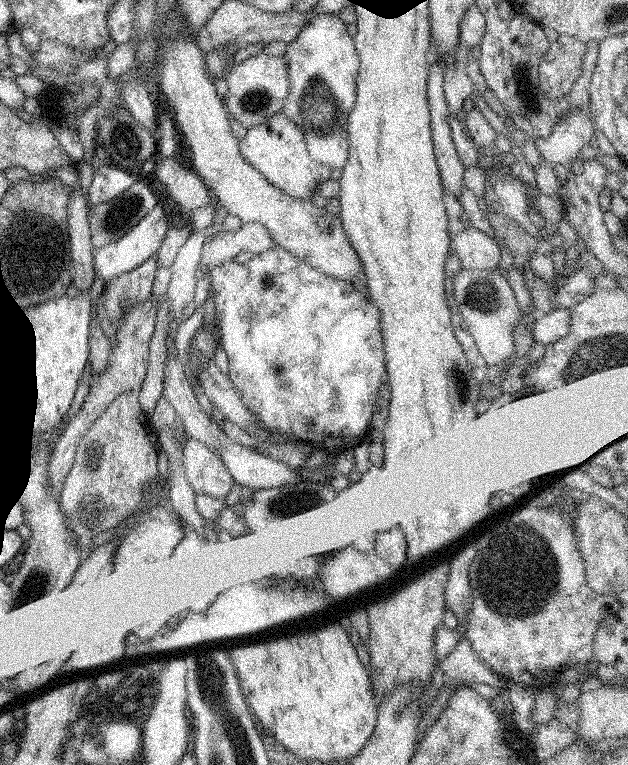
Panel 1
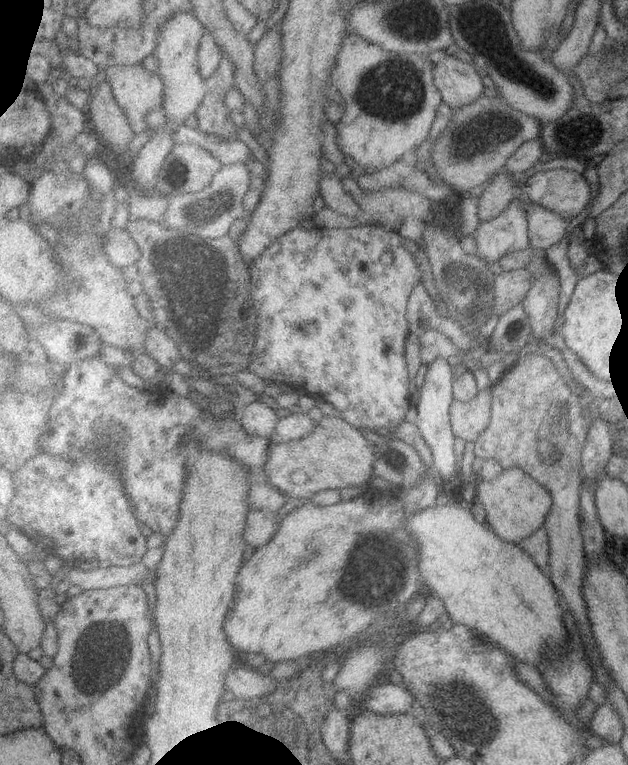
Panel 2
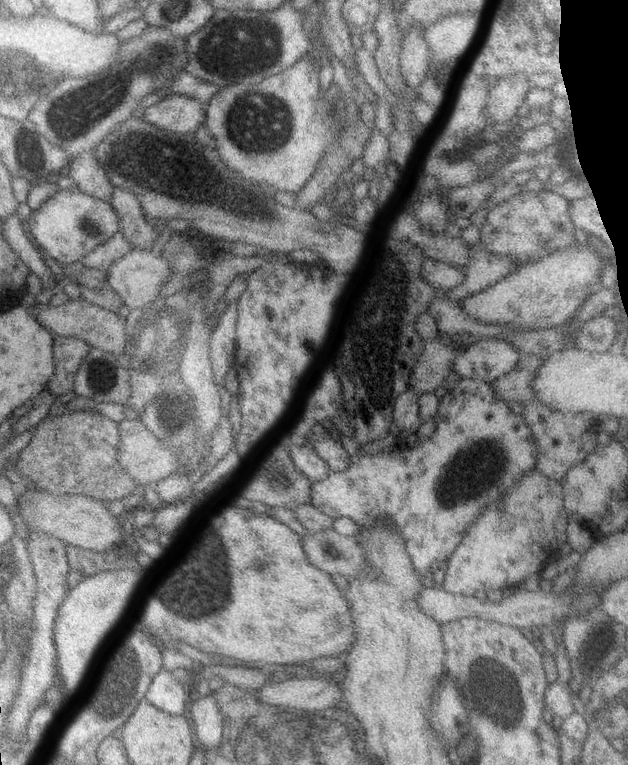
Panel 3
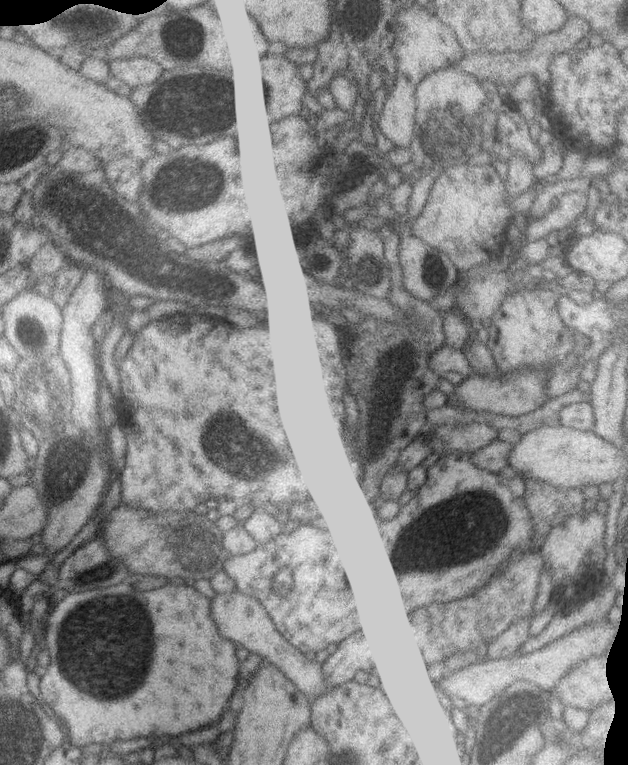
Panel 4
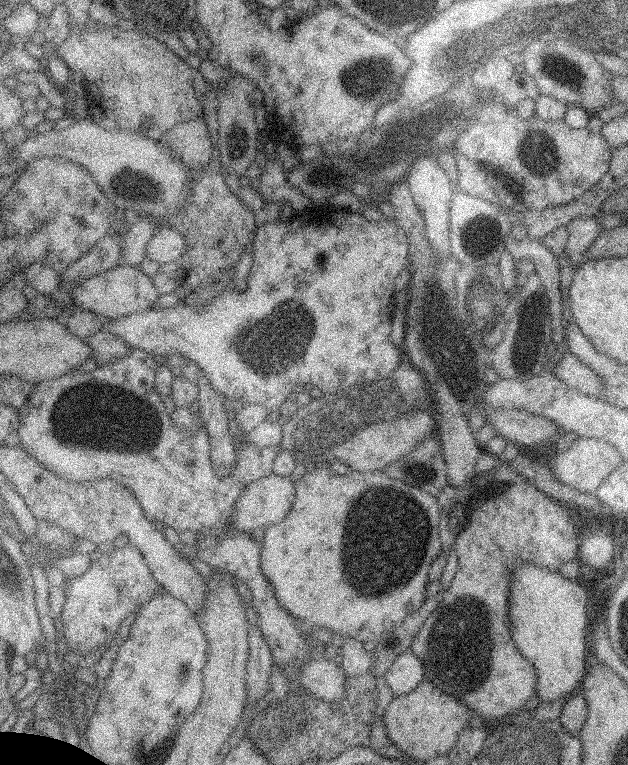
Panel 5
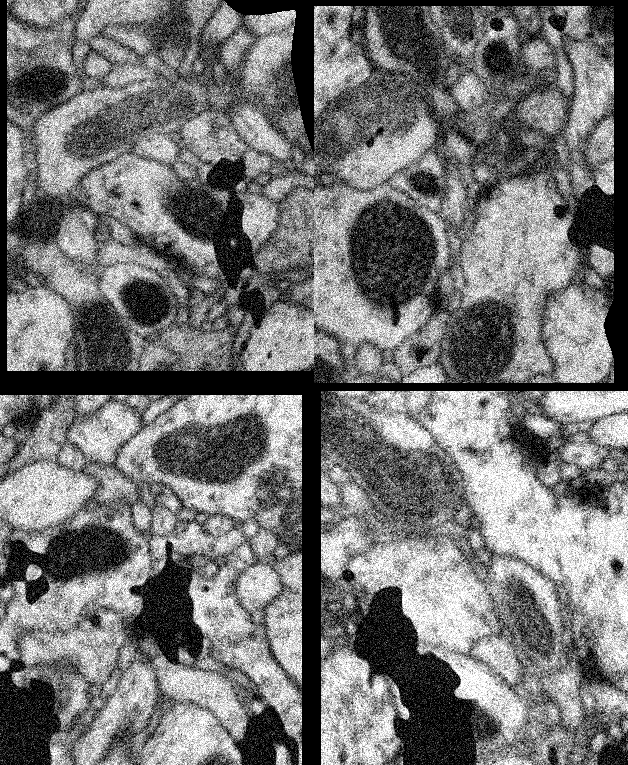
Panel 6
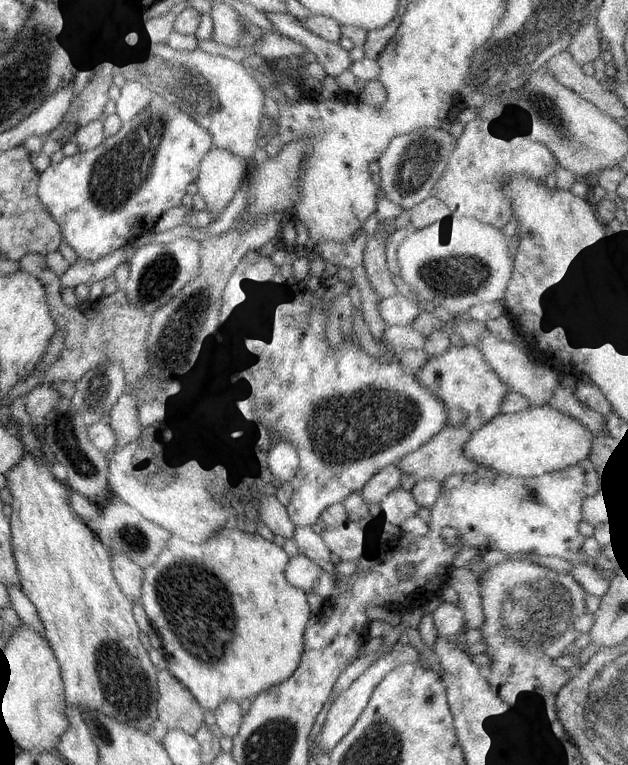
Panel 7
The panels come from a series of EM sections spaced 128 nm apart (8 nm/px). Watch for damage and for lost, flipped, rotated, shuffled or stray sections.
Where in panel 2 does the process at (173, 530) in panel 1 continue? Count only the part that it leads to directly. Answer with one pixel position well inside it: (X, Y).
(513, 504)

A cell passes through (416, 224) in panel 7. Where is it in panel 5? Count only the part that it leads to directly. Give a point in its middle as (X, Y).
(190, 142)

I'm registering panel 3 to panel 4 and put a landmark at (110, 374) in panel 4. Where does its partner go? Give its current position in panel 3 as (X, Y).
(225, 322)

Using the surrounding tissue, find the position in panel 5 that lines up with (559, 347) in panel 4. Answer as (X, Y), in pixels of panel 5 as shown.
(30, 216)

